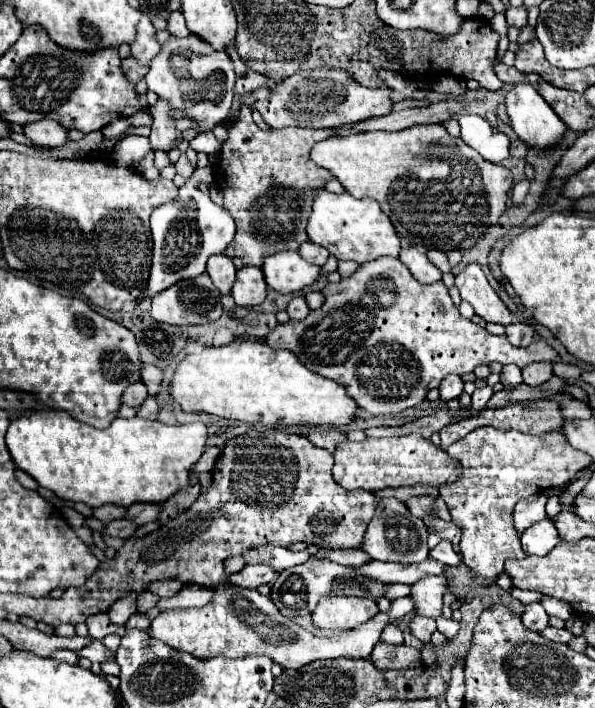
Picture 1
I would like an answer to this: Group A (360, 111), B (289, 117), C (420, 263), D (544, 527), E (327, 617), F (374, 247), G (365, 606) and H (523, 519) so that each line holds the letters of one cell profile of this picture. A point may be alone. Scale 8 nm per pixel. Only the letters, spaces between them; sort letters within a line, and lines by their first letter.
A B
C
D
E G
F
H

